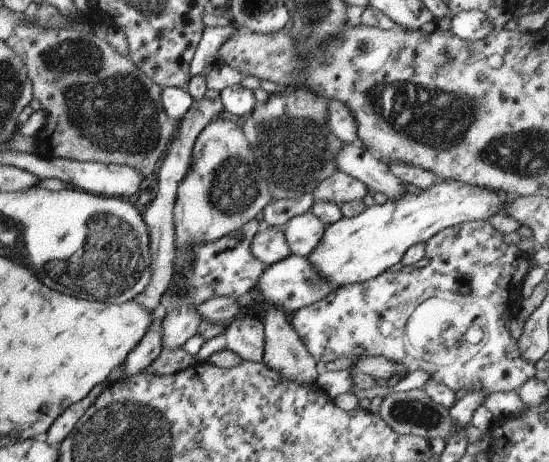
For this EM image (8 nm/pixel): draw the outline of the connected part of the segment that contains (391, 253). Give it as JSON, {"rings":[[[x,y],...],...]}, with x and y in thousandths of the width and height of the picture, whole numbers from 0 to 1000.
{"rings":[[[807,390],[769,409],[763,422],[738,416],[727,431],[707,431],[696,444],[679,442],[654,465],[623,470],[599,485],[556,565],[588,608],[599,608],[607,621],[670,610],[729,567],[738,543],[750,530],[774,526],[812,491],[851,478],[883,478],[894,465],[913,463],[916,439],[920,420],[913,413],[829,390]]]}

